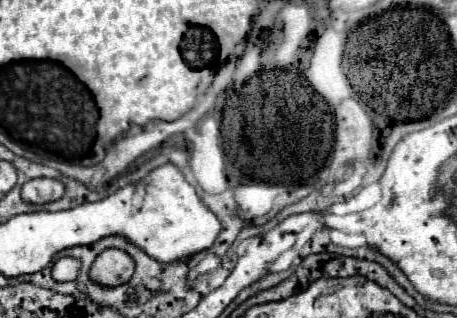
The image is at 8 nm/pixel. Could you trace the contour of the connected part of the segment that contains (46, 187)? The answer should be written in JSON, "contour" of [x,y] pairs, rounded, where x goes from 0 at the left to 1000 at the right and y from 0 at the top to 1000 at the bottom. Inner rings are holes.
{"contour":[[[74,560],[48,585],[48,623],[70,642],[105,642],[131,629],[144,604],[144,585],[118,560]]]}

